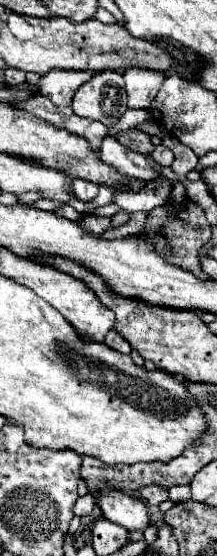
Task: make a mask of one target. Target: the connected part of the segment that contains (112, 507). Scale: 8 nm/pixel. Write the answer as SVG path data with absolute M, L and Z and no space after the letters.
M105 489L105 493L97 497L97 505L111 523L117 523L127 531L145 531L151 525L147 505L117 489Z

